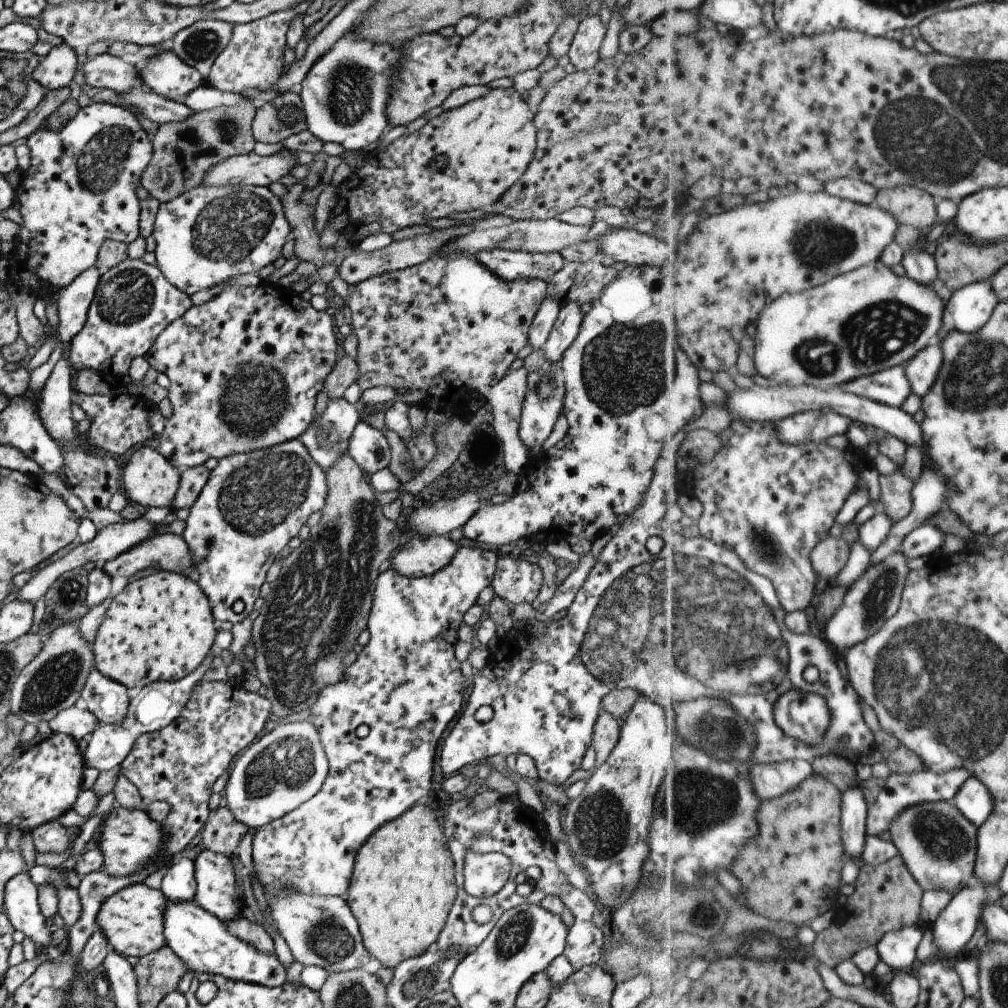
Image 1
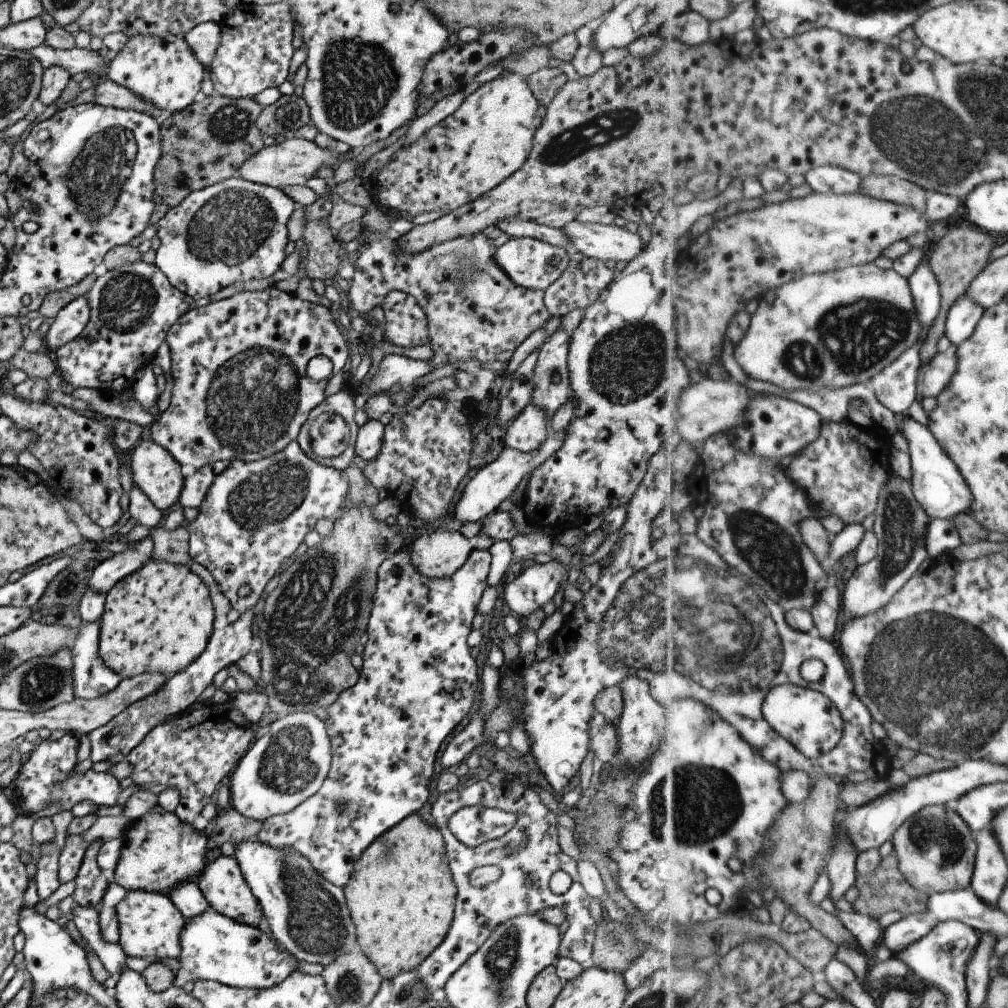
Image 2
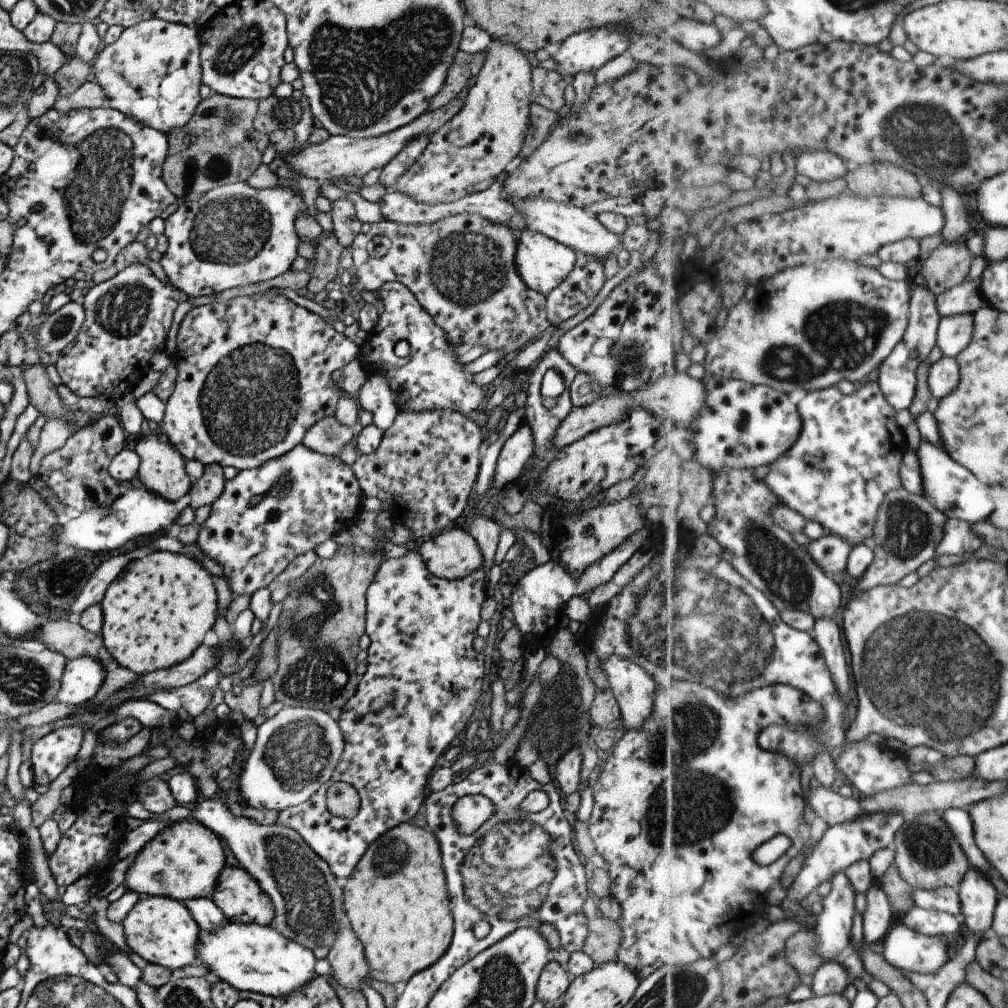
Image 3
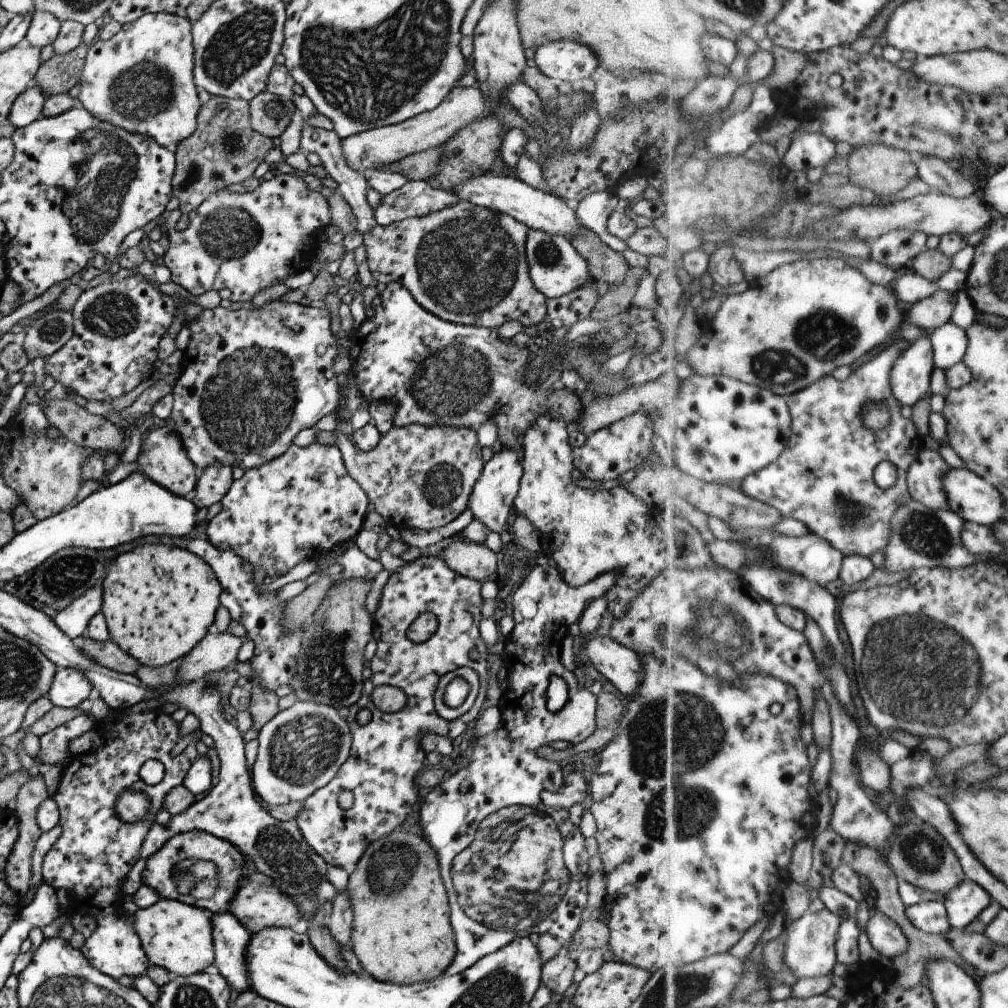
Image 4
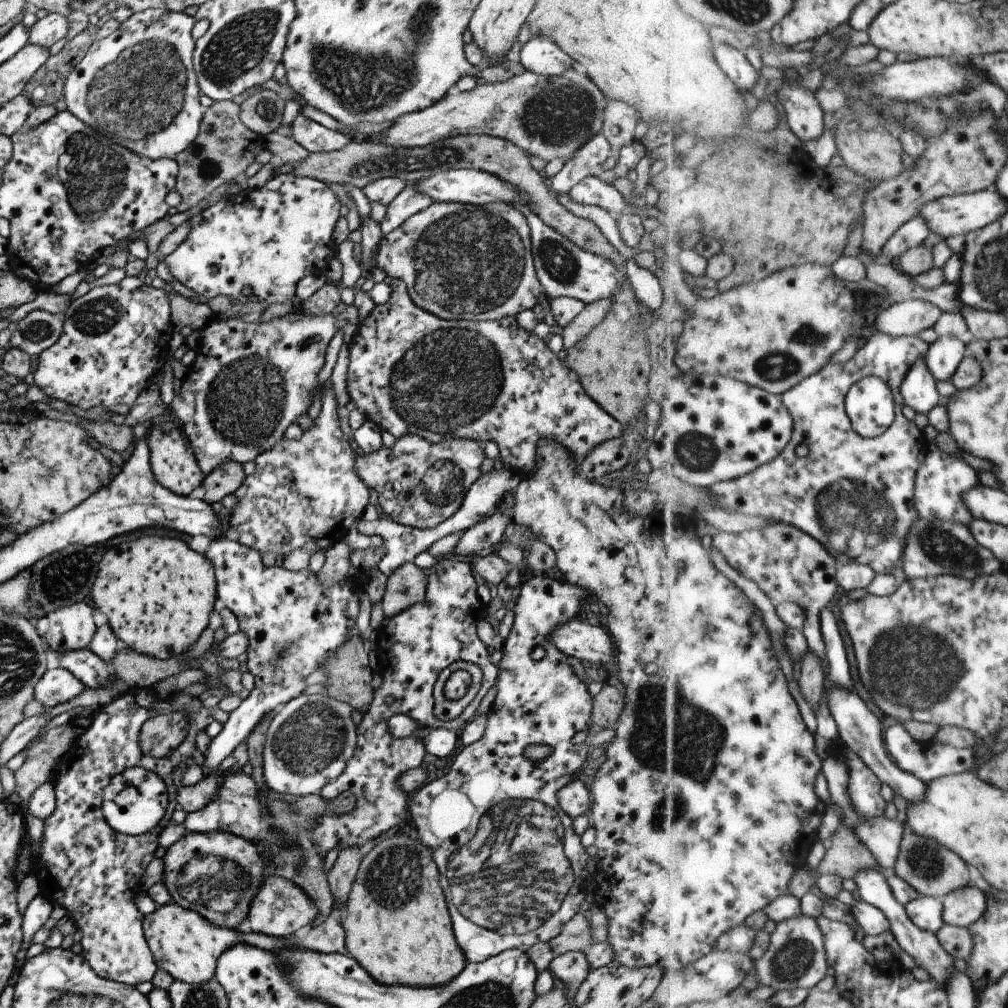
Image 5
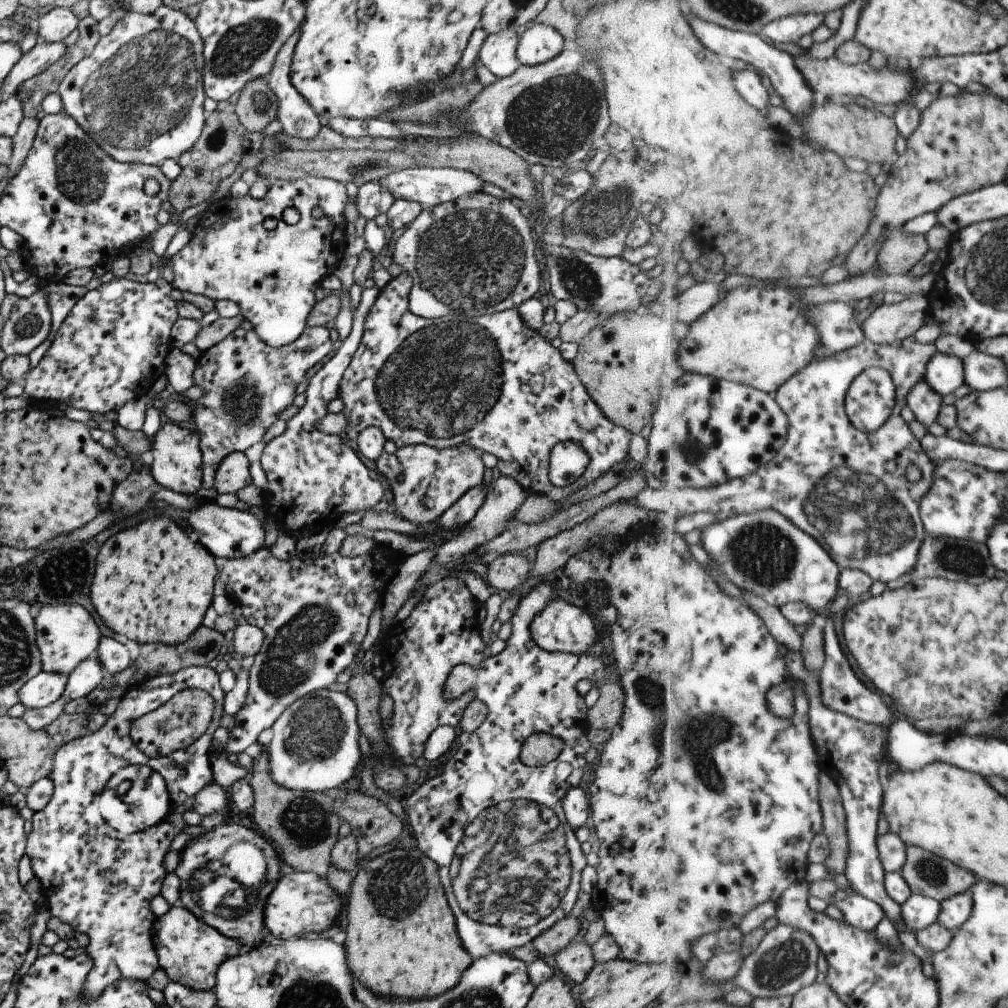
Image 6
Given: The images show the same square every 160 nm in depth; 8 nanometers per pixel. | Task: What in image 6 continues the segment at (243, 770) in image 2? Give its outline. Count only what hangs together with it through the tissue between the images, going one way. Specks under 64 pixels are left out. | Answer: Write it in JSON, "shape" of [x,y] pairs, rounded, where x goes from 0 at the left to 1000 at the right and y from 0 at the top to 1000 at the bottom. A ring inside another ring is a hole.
{"shape":[[[322,683],[312,685],[292,694],[268,720],[270,732],[263,740],[263,749],[269,774],[290,785],[318,787],[320,784],[338,781],[358,756],[354,739],[354,728],[357,724],[353,714],[352,697],[341,687],[327,686]]]}

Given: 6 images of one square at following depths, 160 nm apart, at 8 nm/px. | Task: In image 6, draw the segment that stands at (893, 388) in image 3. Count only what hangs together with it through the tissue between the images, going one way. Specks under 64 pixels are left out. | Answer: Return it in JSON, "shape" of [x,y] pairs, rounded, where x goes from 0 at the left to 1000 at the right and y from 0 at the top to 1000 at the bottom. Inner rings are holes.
{"shape":[[[916,376],[902,388],[901,402],[909,411],[909,416],[921,424],[926,419],[931,419],[936,403],[936,394],[919,376]]]}

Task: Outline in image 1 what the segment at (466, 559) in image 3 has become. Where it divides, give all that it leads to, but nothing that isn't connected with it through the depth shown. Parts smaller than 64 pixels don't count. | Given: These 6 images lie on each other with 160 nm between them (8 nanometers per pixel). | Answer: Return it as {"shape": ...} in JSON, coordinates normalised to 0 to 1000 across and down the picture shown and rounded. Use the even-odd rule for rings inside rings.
{"shape":[[[429,532],[419,535],[418,533],[408,533],[403,539],[394,544],[394,548],[387,557],[387,564],[395,570],[412,573],[426,571],[435,565],[438,565],[448,555],[449,549],[452,549],[451,538],[444,532]]]}

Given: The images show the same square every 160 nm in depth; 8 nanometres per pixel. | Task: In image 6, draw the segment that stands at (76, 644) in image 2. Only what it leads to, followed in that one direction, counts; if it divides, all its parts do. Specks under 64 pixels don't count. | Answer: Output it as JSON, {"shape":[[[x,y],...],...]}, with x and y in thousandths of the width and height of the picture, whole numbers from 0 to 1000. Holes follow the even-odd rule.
{"shape":[[[37,667],[19,683],[17,694],[29,704],[44,702],[61,690],[66,675],[63,669]]]}

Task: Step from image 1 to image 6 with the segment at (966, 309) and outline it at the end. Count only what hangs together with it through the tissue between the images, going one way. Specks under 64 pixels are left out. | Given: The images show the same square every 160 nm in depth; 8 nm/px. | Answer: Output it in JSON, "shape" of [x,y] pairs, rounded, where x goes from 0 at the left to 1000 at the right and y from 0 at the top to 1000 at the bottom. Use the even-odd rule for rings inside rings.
{"shape":[[[929,348],[922,358],[918,376],[936,394],[957,381],[956,369],[953,355]]]}

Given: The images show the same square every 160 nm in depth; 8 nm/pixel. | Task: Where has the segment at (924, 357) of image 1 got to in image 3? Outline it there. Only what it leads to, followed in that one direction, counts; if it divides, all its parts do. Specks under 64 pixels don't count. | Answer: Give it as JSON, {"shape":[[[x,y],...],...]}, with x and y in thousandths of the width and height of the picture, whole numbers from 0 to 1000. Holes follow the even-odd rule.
{"shape":[[[936,353],[922,365],[921,380],[930,396],[941,393],[952,380],[953,366],[948,355]]]}

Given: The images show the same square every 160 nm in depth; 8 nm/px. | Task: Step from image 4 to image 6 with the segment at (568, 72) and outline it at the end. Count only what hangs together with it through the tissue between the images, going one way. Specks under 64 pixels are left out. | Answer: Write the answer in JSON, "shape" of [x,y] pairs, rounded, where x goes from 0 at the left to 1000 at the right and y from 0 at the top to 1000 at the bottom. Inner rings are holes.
{"shape":[[[529,24],[517,36],[512,45],[512,60],[518,65],[532,65],[553,57],[562,41],[548,27]]]}

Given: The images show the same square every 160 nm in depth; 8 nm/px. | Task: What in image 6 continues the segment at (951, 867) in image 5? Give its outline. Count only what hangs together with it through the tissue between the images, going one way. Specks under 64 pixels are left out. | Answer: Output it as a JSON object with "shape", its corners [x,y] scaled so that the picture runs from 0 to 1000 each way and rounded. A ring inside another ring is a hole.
{"shape":[[[901,838],[901,852],[894,863],[905,884],[936,895],[945,888],[963,885],[967,867],[945,854],[913,839]]]}

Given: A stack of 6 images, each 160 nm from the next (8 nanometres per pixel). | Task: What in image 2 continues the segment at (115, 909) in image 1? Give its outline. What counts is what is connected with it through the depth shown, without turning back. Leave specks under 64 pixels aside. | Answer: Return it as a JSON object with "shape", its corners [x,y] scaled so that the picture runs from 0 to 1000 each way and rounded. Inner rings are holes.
{"shape":[[[128,883],[113,899],[117,915],[117,934],[115,935],[126,948],[134,950],[176,950],[178,944],[177,929],[183,916],[183,909],[174,901],[170,892],[162,885]]]}

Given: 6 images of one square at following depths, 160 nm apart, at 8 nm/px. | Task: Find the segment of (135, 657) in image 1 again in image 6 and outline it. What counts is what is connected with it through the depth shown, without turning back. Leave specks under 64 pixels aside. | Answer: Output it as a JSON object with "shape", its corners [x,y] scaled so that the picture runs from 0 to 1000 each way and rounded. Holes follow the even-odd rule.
{"shape":[[[160,512],[112,530],[98,544],[88,591],[94,607],[106,623],[138,640],[160,638],[172,641],[189,631],[199,620],[199,613],[209,599],[214,565],[212,553],[197,538],[191,539],[188,535],[188,532],[178,522]]]}

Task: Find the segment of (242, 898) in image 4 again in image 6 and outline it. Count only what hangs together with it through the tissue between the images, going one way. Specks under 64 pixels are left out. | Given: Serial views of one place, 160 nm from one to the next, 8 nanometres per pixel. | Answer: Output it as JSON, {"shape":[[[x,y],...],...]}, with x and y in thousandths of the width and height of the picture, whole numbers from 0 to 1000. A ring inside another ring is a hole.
{"shape":[[[296,864],[287,865],[279,869],[272,878],[270,885],[265,889],[261,899],[261,920],[275,932],[276,935],[300,930],[303,927],[314,927],[317,923],[324,923],[326,919],[335,915],[341,906],[341,898],[337,897],[338,891],[333,884],[324,878],[322,872],[315,871],[310,866],[299,866]]]}

